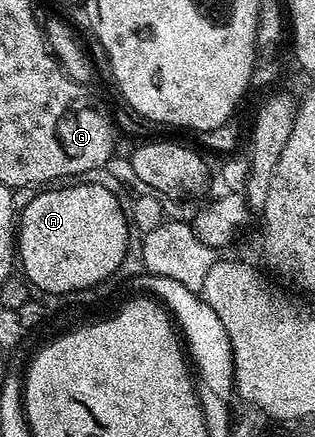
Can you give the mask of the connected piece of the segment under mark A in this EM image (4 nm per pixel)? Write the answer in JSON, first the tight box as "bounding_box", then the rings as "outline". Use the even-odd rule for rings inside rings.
{"bounding_box":[16,185,132,295],"outline":[[[58,185],[53,189],[39,190],[38,193],[20,211],[20,226],[16,231],[16,255],[20,260],[21,274],[39,292],[56,295],[89,289],[109,278],[124,261],[129,231],[132,228],[127,212],[122,212],[122,203],[117,199],[119,196],[100,185]]]}

